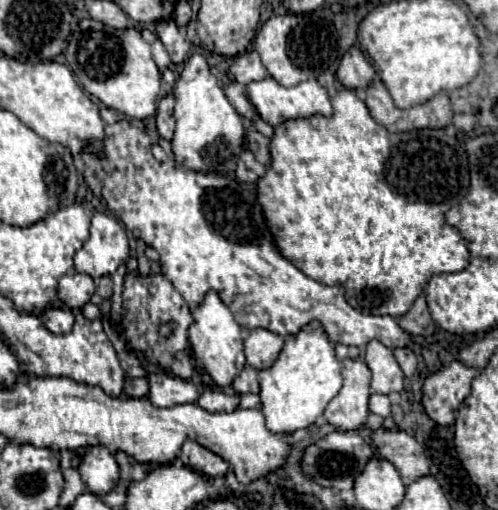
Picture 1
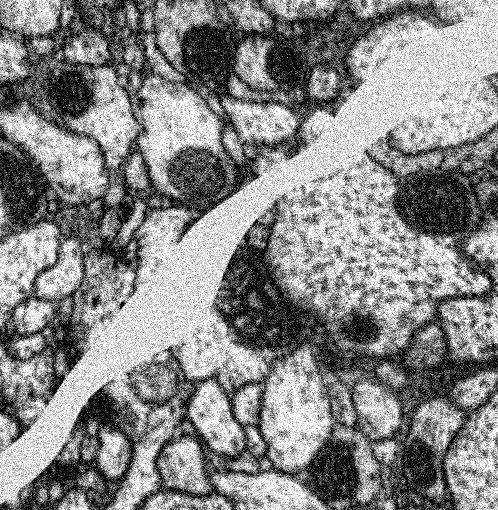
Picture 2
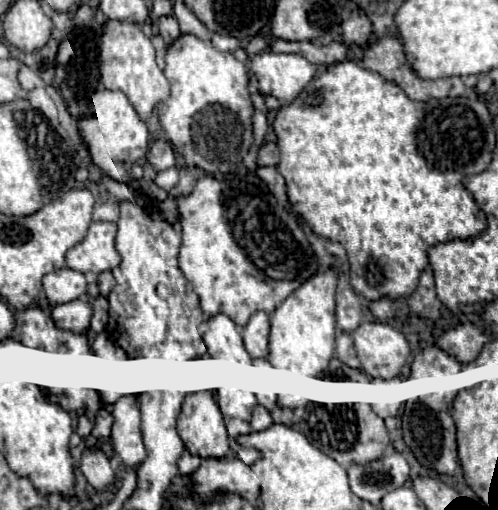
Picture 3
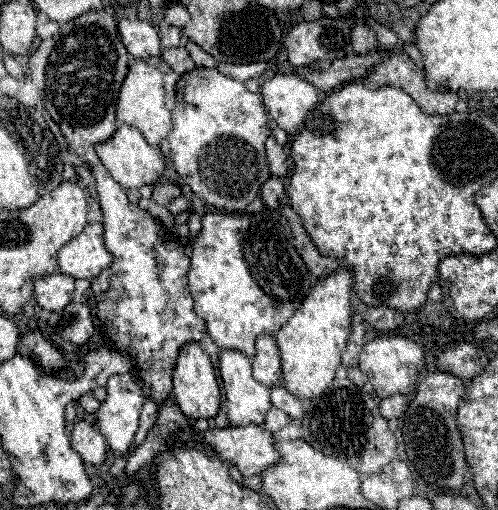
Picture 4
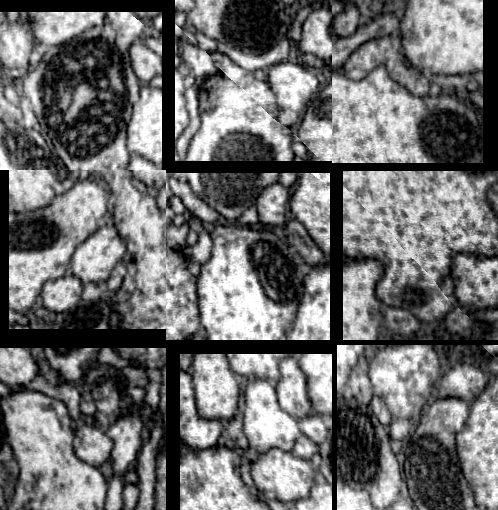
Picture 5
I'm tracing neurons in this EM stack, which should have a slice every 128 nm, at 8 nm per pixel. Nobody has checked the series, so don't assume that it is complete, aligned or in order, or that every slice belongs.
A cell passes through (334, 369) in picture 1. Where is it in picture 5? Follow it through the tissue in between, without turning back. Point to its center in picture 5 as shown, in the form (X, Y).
(348, 311)

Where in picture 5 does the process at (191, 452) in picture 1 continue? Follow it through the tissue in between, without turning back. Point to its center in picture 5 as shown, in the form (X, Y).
(217, 392)

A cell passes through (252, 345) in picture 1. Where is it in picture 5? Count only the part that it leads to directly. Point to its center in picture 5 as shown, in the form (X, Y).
(294, 399)

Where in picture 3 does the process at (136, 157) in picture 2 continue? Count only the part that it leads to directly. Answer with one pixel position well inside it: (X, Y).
(160, 156)

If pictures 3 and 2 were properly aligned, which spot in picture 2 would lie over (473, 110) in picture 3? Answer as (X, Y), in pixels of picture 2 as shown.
(463, 179)

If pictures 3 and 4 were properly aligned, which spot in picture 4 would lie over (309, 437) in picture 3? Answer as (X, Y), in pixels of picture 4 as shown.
(314, 437)

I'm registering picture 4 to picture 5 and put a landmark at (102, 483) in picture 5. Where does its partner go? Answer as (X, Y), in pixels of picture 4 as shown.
(93, 476)

